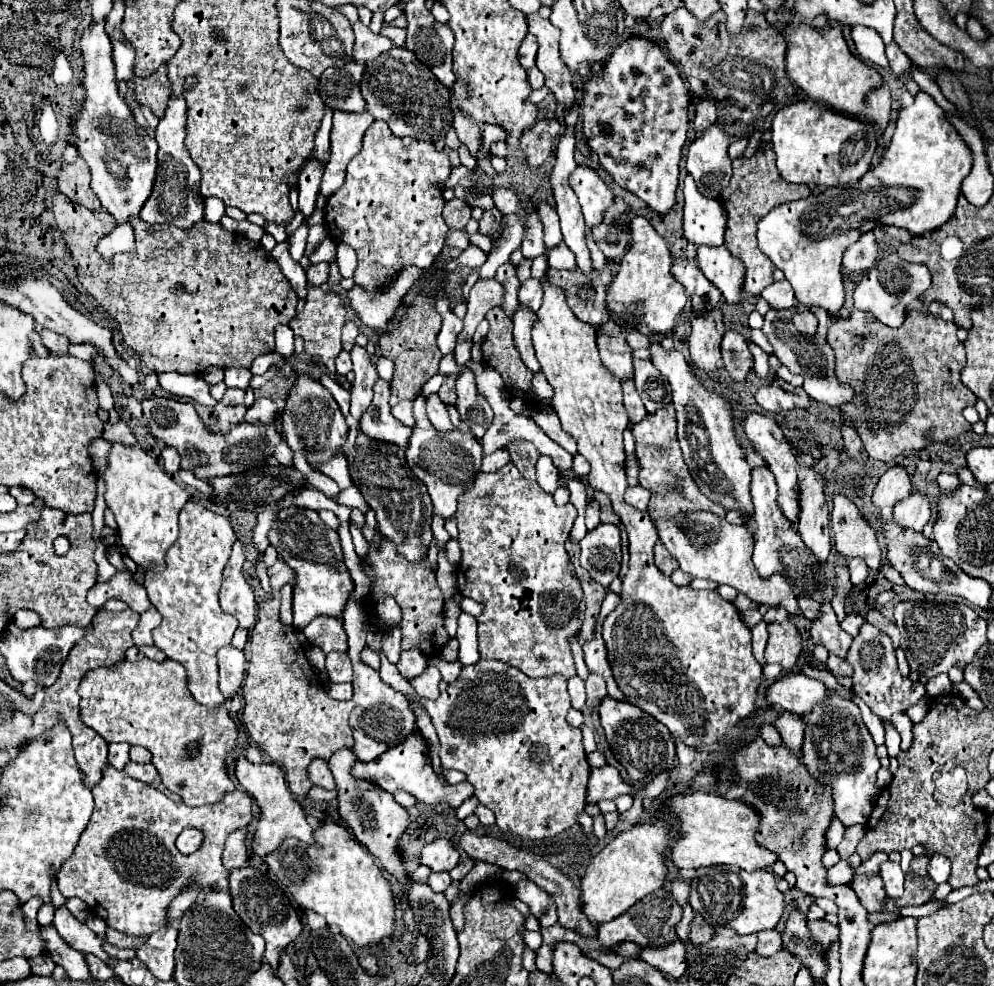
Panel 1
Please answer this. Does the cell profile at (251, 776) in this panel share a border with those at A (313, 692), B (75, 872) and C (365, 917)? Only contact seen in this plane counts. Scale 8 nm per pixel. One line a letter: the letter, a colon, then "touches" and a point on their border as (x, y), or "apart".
A: touches (284, 776)
B: touches (250, 796)
C: touches (294, 838)

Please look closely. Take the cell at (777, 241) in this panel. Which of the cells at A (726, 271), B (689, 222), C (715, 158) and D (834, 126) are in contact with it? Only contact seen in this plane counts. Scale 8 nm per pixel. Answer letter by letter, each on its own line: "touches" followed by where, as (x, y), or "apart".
A: apart
B: apart
C: apart
D: touches (849, 184)

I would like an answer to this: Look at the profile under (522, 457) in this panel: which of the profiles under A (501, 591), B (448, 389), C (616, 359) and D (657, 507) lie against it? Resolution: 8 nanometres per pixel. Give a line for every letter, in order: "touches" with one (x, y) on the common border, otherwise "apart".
A: touches (521, 472)
B: apart
C: apart
D: apart

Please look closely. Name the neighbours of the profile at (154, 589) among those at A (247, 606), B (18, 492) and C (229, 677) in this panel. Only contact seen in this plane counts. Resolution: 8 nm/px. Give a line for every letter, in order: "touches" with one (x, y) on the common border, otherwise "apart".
A: touches (220, 588)
B: apart
C: touches (218, 671)

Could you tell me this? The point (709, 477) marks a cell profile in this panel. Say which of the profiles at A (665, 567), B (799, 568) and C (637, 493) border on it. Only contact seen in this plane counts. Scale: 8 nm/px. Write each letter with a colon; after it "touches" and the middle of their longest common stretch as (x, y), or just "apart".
A: apart
B: touches (751, 494)
C: apart

